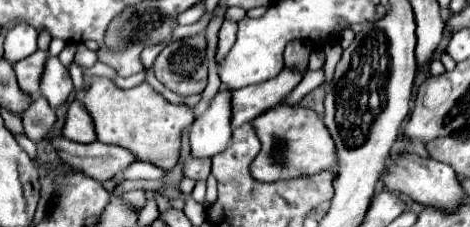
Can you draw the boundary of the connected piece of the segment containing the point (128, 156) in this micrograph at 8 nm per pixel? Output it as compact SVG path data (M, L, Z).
M51 137L49 141L65 165L83 171L85 175L91 175L101 183L121 175L121 171L127 165L137 161L137 157L131 151L119 145L107 145L99 141L81 145L65 137Z

